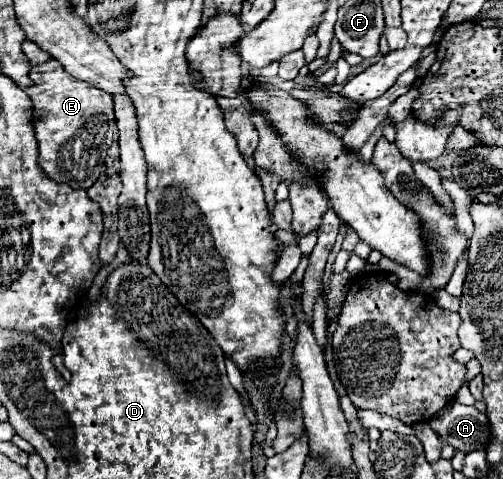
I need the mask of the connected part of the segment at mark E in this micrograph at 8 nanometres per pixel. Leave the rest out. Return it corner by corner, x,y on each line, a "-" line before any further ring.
50,59
44,65
36,65
30,69
28,73
32,85
26,87
24,91
28,93
28,97
34,103
34,133
36,133
36,141
38,141
38,165
44,171
46,177
50,177
56,183
66,183
72,189
88,189
92,187
92,183
100,177
102,167
104,167
104,159
106,153
112,145
114,139
114,131
116,131
116,119
114,119
114,111
112,111
112,97
86,83
80,81
76,77
72,77
70,73
64,71
64,67
60,67
60,63
56,63
56,59

